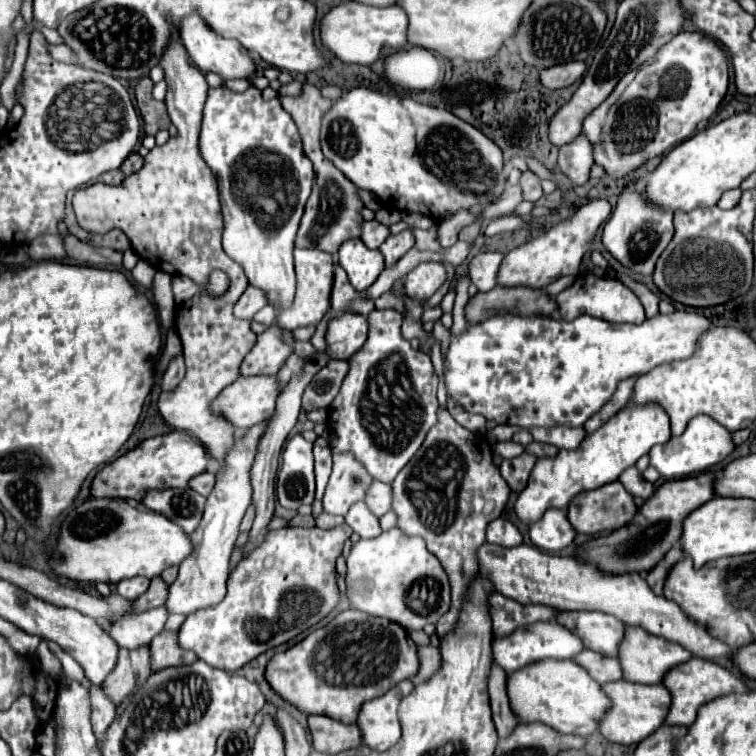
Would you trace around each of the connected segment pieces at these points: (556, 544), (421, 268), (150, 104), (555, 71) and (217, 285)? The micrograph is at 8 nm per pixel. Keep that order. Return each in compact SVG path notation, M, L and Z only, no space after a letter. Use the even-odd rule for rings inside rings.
M548 508L542 520L530 526L528 534L532 544L546 552L558 552L574 540L574 528L566 518L566 510L560 508Z
M426 262L418 264L412 272L404 276L404 288L406 294L410 294L414 300L428 300L432 294L448 280L444 264L438 262Z
M146 76L136 86L136 102L144 118L144 130L168 130L170 118L166 104L152 98L152 80Z
M566 62L566 64L558 64L546 70L540 70L540 84L544 88L550 90L558 90L558 88L566 88L570 84L574 84L578 78L582 78L582 74L586 72L584 62Z
M214 270L210 272L210 278L208 278L208 292L210 296L222 296L230 286L230 278L228 274L224 274L222 270Z

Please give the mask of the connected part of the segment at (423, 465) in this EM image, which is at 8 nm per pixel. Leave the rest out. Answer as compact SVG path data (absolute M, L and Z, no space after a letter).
M442 406L438 408L438 422L426 434L414 460L398 472L392 488L392 510L398 514L398 528L410 536L422 536L430 552L442 560L450 578L452 606L436 624L438 636L444 636L456 624L462 596L478 572L476 550L486 542L486 526L502 514L510 488L492 460L492 450L486 438L462 428Z

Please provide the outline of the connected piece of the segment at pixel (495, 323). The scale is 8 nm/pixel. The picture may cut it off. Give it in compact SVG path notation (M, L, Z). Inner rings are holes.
M676 310L672 314L656 314L654 318L648 318L642 324L610 324L606 320L594 318L594 316L578 316L572 322L564 322L564 320L554 320L554 318L546 318L546 316L532 316L532 318L522 318L522 316L514 316L514 314L498 314L488 318L486 322L480 322L476 326L468 326L466 332L458 338L450 340L450 348L446 354L446 366L444 366L444 382L446 382L446 392L468 412L474 414L484 414L486 420L496 420L498 424L510 424L510 426L520 426L520 428L530 428L530 426L544 426L544 428L552 428L552 426L562 426L562 424L570 424L570 426L582 426L590 416L594 416L614 394L616 386L620 380L630 378L630 376L642 376L646 372L650 372L654 366L670 362L670 360L684 360L690 358L690 354L696 352L698 348L698 338L706 332L706 328L710 328L710 320L702 314L696 312L684 312L684 310Z

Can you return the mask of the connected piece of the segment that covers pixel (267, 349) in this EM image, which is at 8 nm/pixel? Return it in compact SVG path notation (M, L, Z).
M276 324L258 334L254 348L240 364L240 376L274 376L278 372L286 360L286 354L290 354L290 346L282 342L280 334L282 330Z

